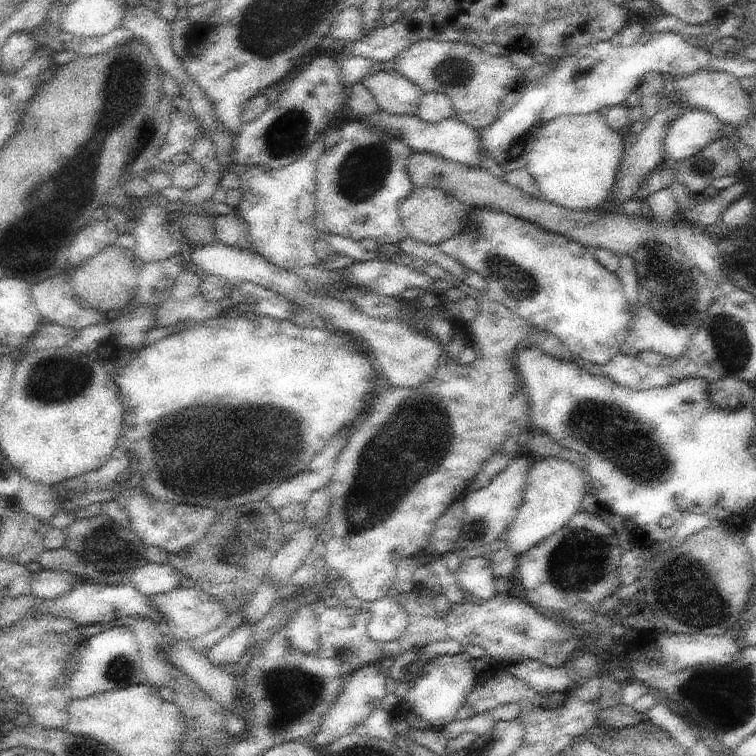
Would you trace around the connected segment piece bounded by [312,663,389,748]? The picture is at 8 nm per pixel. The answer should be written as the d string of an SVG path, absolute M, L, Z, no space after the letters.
M364 664L361 666L348 680L344 686L344 690L340 692L340 696L336 699L336 702L332 704L332 708L328 710L320 730L316 732L312 744L316 748L324 748L324 746L330 746L332 742L336 742L338 738L346 736L346 734L352 734L358 724L365 724L366 719L376 708L380 708L382 705L382 699L389 693L387 691L387 679L388 673L387 666L382 664Z

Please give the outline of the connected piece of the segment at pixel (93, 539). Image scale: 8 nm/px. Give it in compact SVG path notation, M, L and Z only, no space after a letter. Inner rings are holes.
M106 513L90 518L77 518L64 530L68 538L66 547L80 556L86 568L83 579L94 584L108 586L131 584L136 568L147 563L143 555L146 546L140 537L132 529L122 528Z

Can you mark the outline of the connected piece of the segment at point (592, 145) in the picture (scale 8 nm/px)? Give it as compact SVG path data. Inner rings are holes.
M603 110L562 115L541 128L526 168L544 199L570 210L594 210L612 199L626 149L624 132L612 130Z

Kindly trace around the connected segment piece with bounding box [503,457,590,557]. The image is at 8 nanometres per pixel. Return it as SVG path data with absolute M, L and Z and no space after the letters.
M558 457L537 458L528 474L528 484L514 522L503 537L514 556L530 552L534 546L564 528L581 510L582 499L590 491L587 472Z

